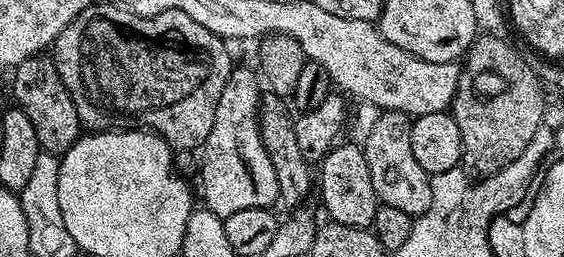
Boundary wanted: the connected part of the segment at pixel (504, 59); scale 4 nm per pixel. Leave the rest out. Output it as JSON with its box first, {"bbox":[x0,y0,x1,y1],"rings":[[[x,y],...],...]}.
{"bbox":[450,35,545,181],"rings":[[[479,35],[465,54],[460,78],[456,86],[455,99],[450,113],[458,125],[462,137],[460,169],[471,181],[480,181],[494,175],[502,167],[512,163],[528,146],[543,125],[545,89],[538,78],[535,67],[516,58],[516,50],[499,35]]]}

